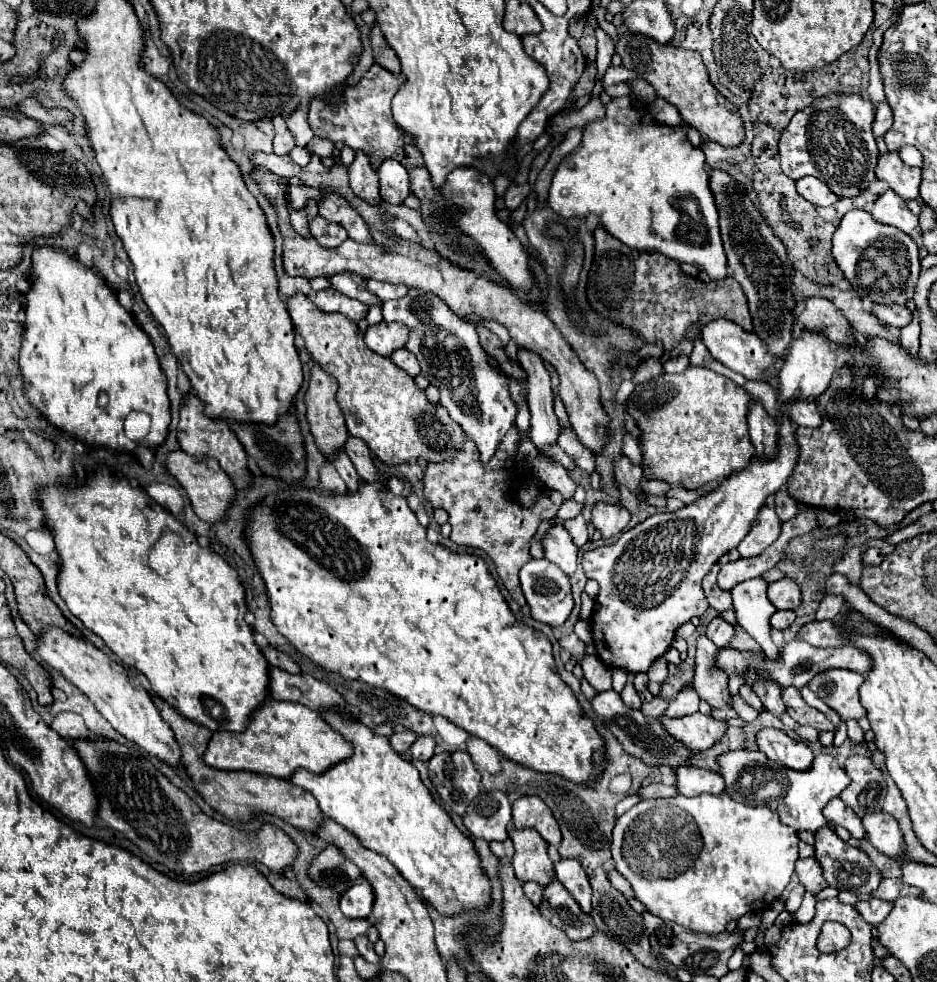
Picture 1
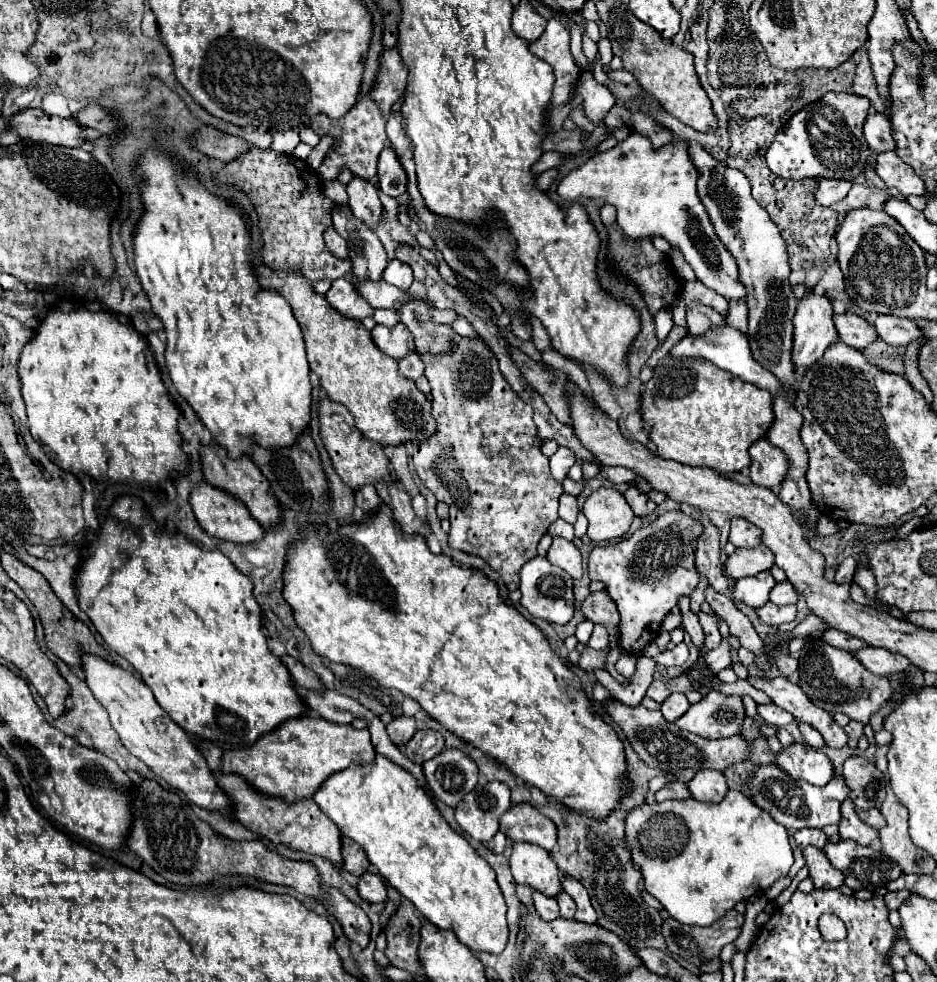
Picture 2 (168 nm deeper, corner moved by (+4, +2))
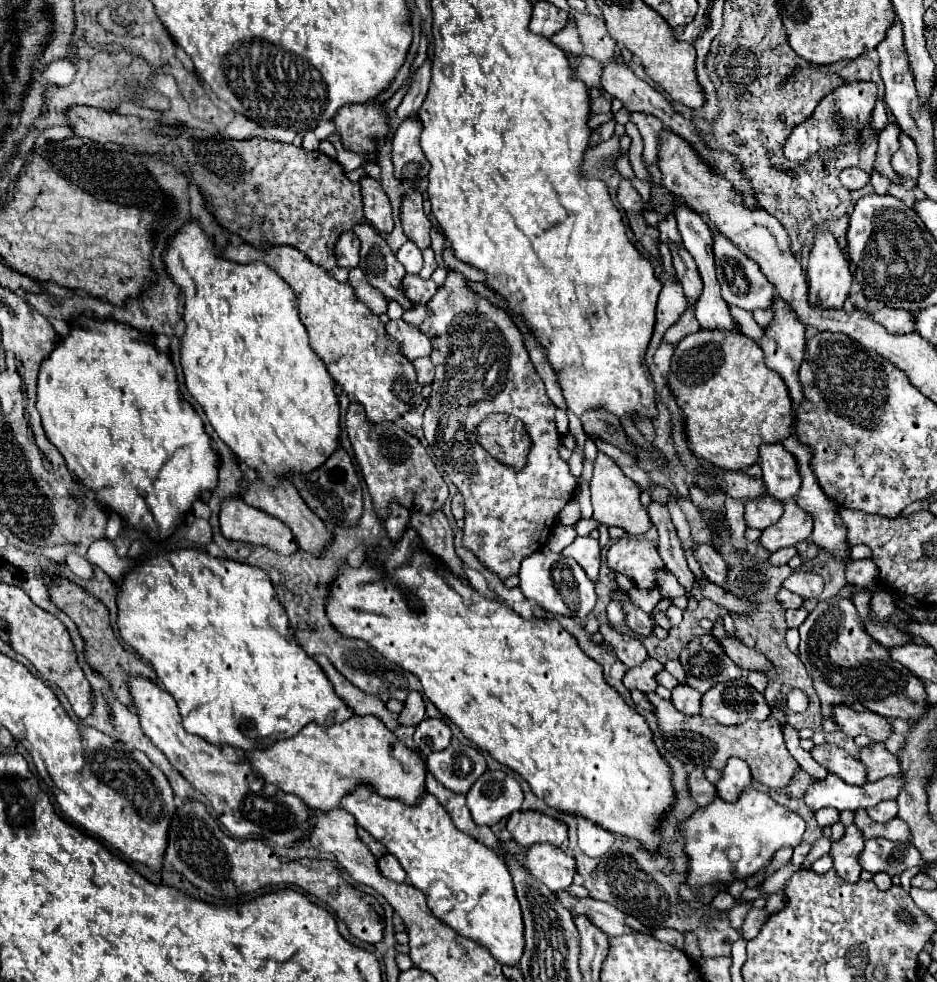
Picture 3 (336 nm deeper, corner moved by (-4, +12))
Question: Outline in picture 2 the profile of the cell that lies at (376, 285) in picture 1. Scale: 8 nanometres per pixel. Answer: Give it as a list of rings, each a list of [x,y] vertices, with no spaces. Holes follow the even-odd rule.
[[[395,258],[395,260],[389,262],[389,266],[387,266],[385,274],[383,274],[383,280],[397,286],[399,290],[409,290],[411,282],[413,282],[411,280],[411,266]]]

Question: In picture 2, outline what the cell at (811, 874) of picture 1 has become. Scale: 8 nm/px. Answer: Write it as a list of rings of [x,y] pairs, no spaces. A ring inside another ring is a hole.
[[[807,846],[803,856],[809,866],[809,876],[813,878],[815,888],[839,888],[843,884],[843,872],[839,872],[825,856],[823,848]]]

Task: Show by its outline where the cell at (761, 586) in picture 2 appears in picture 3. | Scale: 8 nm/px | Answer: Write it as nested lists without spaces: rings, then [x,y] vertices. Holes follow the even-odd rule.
[[[793,546],[783,548],[783,550],[773,552],[773,554],[769,556],[769,564],[771,564],[771,566],[783,566],[783,564],[787,564],[795,554],[797,554],[797,550],[795,550]]]

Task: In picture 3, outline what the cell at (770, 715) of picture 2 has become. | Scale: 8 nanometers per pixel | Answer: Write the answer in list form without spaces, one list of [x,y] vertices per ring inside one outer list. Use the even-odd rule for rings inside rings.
[[[749,672],[749,684],[757,690],[757,692],[765,692],[767,690],[767,682],[769,678],[763,672]]]

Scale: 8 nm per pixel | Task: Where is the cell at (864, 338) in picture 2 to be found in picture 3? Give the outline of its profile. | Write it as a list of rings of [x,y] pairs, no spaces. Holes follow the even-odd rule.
[[[879,308],[877,312],[869,314],[877,324],[881,324],[891,334],[903,334],[913,332],[911,326],[911,312],[905,310],[891,310],[891,308]]]

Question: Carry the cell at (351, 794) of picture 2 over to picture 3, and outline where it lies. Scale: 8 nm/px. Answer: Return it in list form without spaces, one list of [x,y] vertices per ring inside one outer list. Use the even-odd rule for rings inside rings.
[[[359,782],[355,790],[341,800],[341,808],[395,854],[411,886],[427,896],[427,906],[437,918],[459,934],[483,944],[499,962],[509,966],[517,964],[523,954],[523,920],[509,868],[495,850],[457,830],[447,810],[429,792],[421,794],[413,806],[407,806]]]

